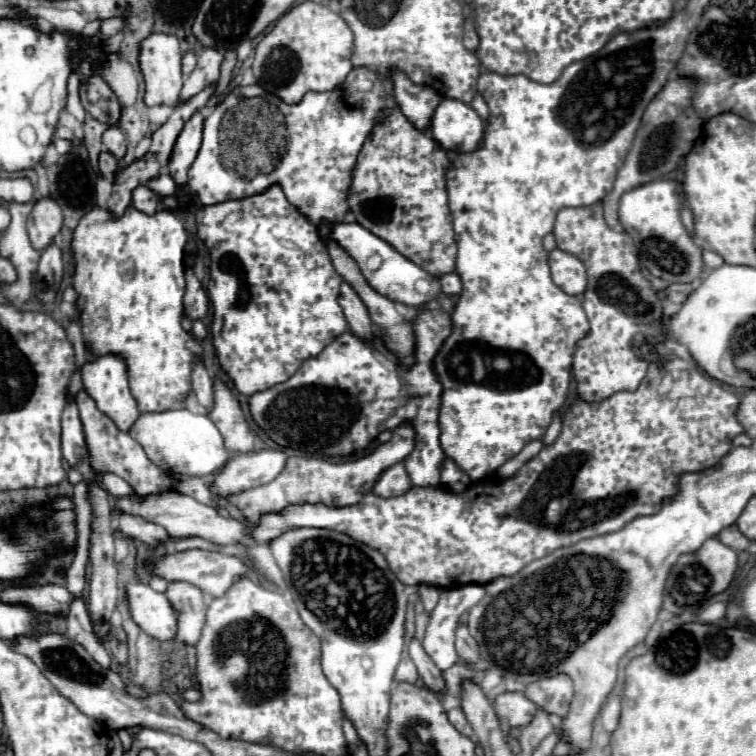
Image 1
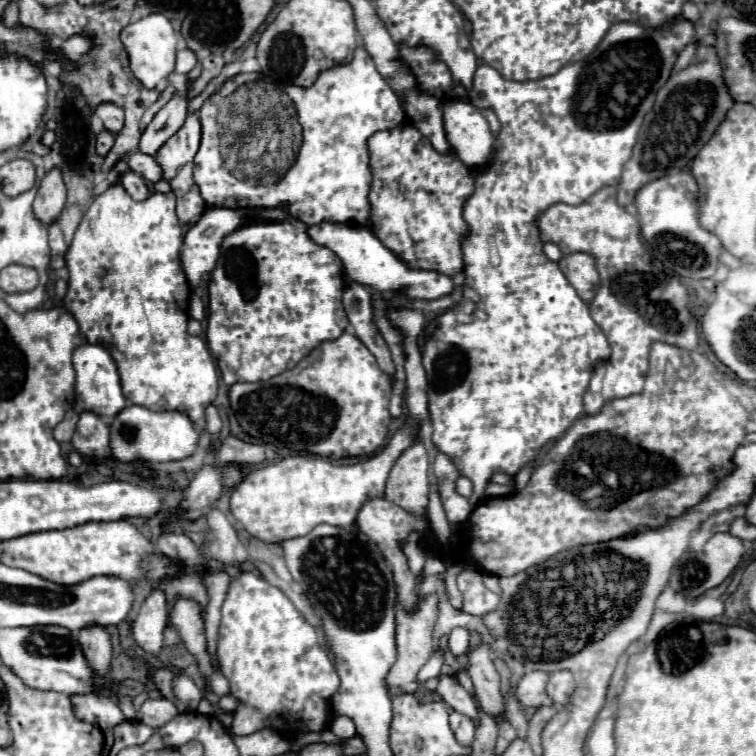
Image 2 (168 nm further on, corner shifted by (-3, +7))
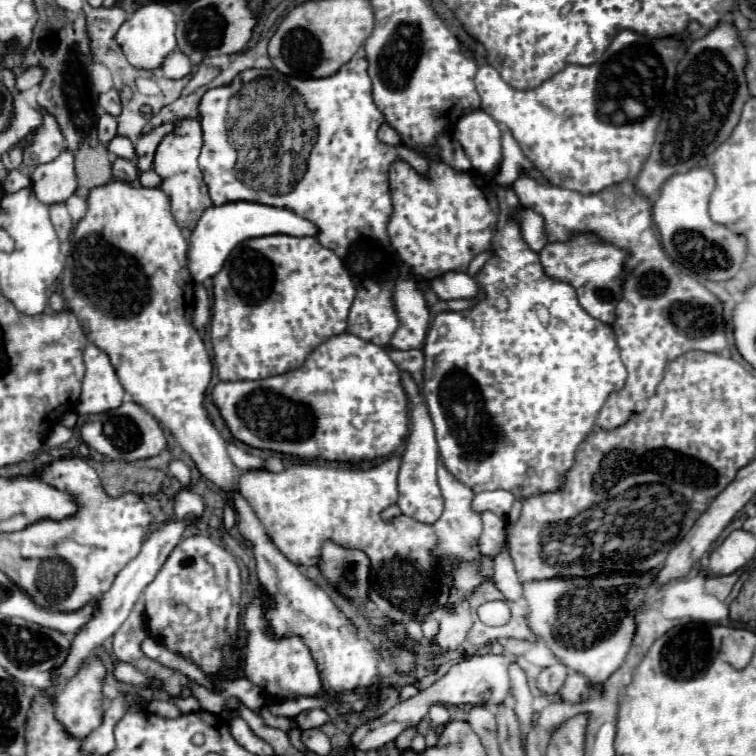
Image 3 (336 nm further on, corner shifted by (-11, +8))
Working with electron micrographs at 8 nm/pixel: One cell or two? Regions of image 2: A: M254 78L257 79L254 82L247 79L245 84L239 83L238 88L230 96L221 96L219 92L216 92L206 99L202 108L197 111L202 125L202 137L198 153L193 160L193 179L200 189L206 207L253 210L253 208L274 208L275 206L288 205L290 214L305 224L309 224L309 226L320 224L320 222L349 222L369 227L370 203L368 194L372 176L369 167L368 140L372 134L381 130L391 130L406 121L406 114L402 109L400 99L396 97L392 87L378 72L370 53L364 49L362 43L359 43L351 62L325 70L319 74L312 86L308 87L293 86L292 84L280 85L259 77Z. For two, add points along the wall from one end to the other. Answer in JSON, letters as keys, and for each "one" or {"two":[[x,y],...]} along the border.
{"A":"one"}

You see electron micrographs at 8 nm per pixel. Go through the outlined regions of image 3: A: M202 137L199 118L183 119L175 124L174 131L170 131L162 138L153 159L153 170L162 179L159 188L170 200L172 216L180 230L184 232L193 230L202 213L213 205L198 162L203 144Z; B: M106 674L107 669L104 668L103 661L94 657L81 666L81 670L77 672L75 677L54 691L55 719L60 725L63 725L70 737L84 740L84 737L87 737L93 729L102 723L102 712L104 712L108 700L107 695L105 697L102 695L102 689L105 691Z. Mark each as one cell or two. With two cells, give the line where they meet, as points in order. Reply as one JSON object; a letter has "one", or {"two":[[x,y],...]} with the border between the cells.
{"A":"one","B":"one"}

